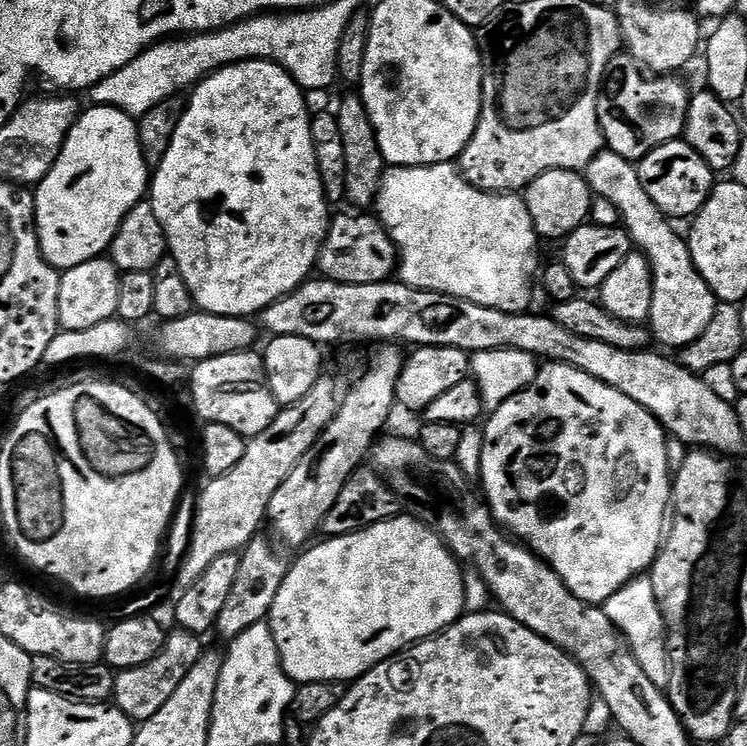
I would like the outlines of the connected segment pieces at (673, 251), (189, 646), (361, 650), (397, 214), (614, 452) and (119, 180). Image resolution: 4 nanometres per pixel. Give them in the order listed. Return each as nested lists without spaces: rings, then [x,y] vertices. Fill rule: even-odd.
[[[601,150],[588,164],[586,179],[592,187],[593,197],[601,196],[606,198],[606,202],[614,202],[614,210],[618,210],[624,231],[648,259],[654,298],[647,323],[655,343],[657,340],[673,350],[685,348],[694,342],[694,338],[700,337],[702,330],[706,330],[710,318],[714,318],[718,303],[710,286],[706,286],[702,274],[698,274],[694,266],[687,239],[681,233],[679,236],[658,210],[658,206],[654,206],[650,194],[646,194],[642,187],[639,167],[633,161],[622,158],[622,154]]]
[[[177,627],[175,631],[167,633],[164,648],[153,660],[125,672],[116,672],[112,700],[115,707],[120,708],[122,714],[129,716],[133,722],[154,718],[154,714],[158,714],[158,710],[162,710],[162,706],[166,706],[166,701],[174,695],[174,690],[178,690],[182,678],[190,674],[194,662],[198,662],[198,658],[206,651],[205,645],[200,645],[201,637],[197,633],[188,632],[182,627]]]
[[[397,514],[354,534],[321,541],[321,544],[313,543],[297,555],[301,556],[296,561],[291,561],[278,590],[278,598],[274,598],[270,617],[284,673],[297,685],[344,680],[355,682],[374,666],[391,660],[421,640],[431,640],[440,635],[465,615],[461,561],[421,520]]]
[[[455,163],[424,164],[421,168],[397,168],[392,166],[385,171],[380,183],[374,212],[396,244],[399,283],[408,284],[411,288],[430,290],[438,294],[450,294],[454,298],[466,298],[478,306],[490,306],[494,310],[502,310],[503,312],[527,312],[533,307],[532,275],[535,272],[537,275],[542,259],[540,260],[540,252],[536,249],[538,237],[534,230],[534,222],[530,222],[530,210],[526,210],[523,195],[511,192],[483,192],[480,188],[476,188],[470,182],[464,180],[464,177],[460,175],[459,167]]]
[[[548,362],[537,371],[534,382],[529,388],[523,388],[509,400],[502,402],[502,406],[498,406],[487,420],[488,425],[484,428],[484,445],[480,448],[480,484],[484,487],[482,496],[492,512],[492,517],[505,532],[515,537],[525,548],[532,549],[545,564],[550,565],[558,574],[558,578],[562,578],[562,582],[577,598],[587,604],[607,605],[608,599],[618,594],[618,590],[622,590],[624,584],[629,584],[631,580],[637,579],[651,569],[666,535],[674,476],[668,462],[669,437],[662,425],[645,408],[638,406],[634,398],[626,398],[622,390],[614,390],[614,386],[606,386],[606,382],[574,366]]]
[[[92,106],[89,109],[89,112],[88,109],[81,111],[76,124],[70,130],[70,134],[54,162],[54,166],[50,170],[50,174],[46,174],[46,178],[40,181],[34,192],[36,197],[36,233],[38,234],[40,249],[46,258],[46,262],[57,270],[67,270],[74,266],[82,266],[82,262],[90,262],[103,257],[111,249],[114,242],[114,234],[118,234],[118,226],[122,226],[122,218],[126,218],[126,214],[130,214],[130,210],[134,205],[141,203],[145,199],[146,193],[150,188],[150,166],[144,160],[144,151],[138,142],[137,121],[117,108]]]

